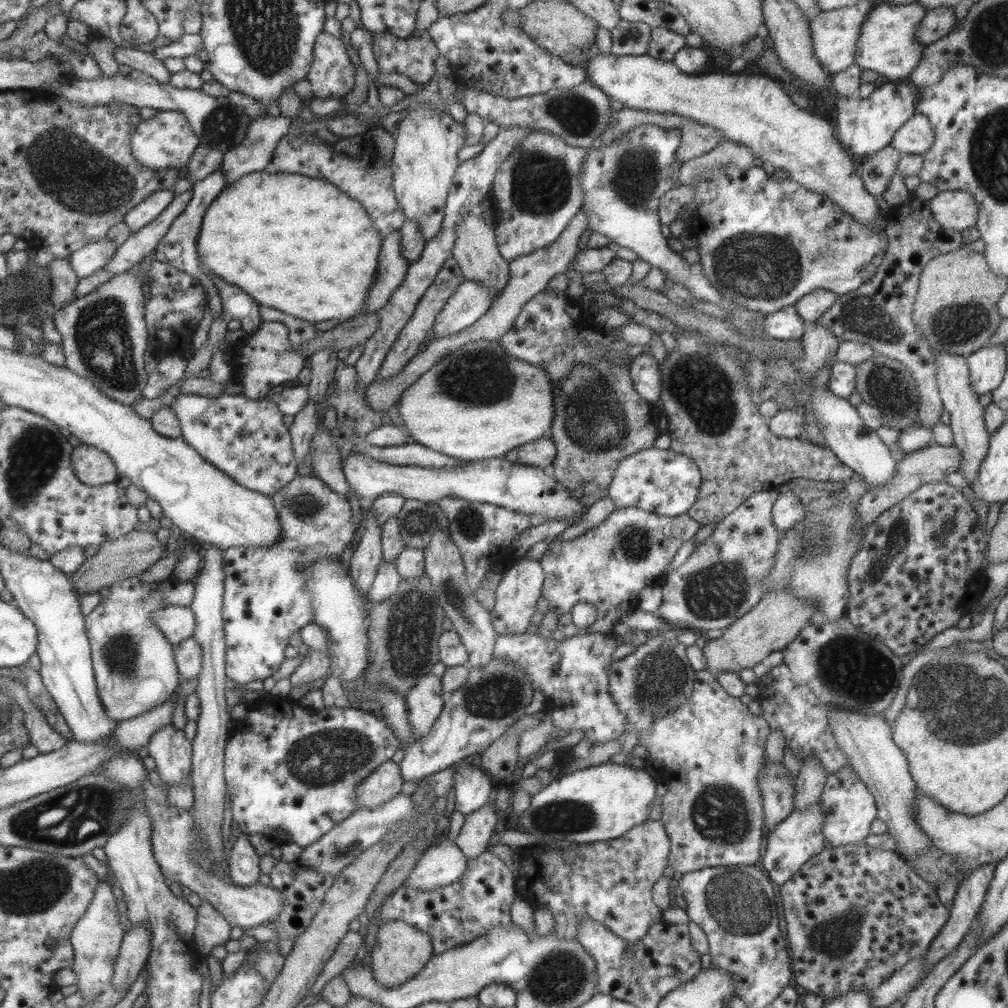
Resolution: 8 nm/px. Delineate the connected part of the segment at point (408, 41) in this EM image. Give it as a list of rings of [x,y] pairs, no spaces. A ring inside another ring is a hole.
[[[425,31],[421,36],[397,38],[391,34],[373,34],[372,54],[383,74],[399,72],[415,86],[423,86],[435,76],[434,60],[438,51]]]

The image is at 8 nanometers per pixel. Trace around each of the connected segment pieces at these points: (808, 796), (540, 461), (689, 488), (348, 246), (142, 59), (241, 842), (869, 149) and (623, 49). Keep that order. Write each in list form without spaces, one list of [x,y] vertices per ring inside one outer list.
[[[807,758],[807,761],[802,762],[801,769],[794,779],[794,809],[803,810],[820,800],[826,776],[821,763],[815,761],[815,758]]]
[[[548,436],[537,437],[535,440],[521,444],[504,454],[504,458],[515,464],[531,465],[549,470],[555,456],[556,448]]]
[[[644,448],[626,456],[617,463],[612,478],[607,497],[613,501],[614,510],[632,507],[669,517],[687,513],[701,485],[697,465],[688,456],[673,452],[670,448]]]
[[[266,170],[250,172],[223,187],[223,190],[209,203],[207,210],[203,213],[201,222],[195,250],[204,272],[210,270],[212,274],[219,276],[219,279],[222,279],[223,282],[237,286],[245,294],[249,294],[260,306],[274,308],[286,315],[310,323],[332,318],[343,321],[343,319],[351,318],[352,314],[364,309],[364,296],[369,291],[369,286],[373,284],[373,280],[375,280],[374,272],[382,239],[372,227],[361,203],[349,198],[345,193],[339,192],[334,184],[321,178],[309,178],[308,176],[285,172],[268,173]]]
[[[117,47],[112,53],[117,64],[129,66],[133,70],[151,76],[151,79],[162,84],[169,83],[170,73],[165,69],[162,60],[152,56],[151,53],[143,52],[138,48]]]
[[[239,833],[238,837],[232,842],[228,858],[228,874],[231,880],[238,886],[246,887],[257,884],[256,879],[259,874],[259,855],[251,847],[248,835]]]
[[[881,80],[867,96],[839,97],[836,99],[837,116],[834,134],[842,149],[855,159],[862,158],[890,145],[894,132],[916,112],[914,90],[916,88],[905,80]]]
[[[619,22],[611,33],[611,48],[609,52],[615,56],[646,55],[651,30],[648,24],[641,22]]]

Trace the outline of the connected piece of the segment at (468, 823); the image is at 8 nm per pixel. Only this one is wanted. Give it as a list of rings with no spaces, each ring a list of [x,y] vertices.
[[[488,800],[479,810],[464,815],[462,827],[452,841],[465,858],[475,858],[486,851],[489,837],[495,830],[495,814],[494,803]]]

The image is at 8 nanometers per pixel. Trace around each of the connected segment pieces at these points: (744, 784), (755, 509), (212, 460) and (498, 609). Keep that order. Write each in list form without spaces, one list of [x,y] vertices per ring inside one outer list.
[[[702,669],[694,671],[692,682],[692,693],[686,702],[678,707],[671,709],[664,717],[655,719],[649,728],[641,731],[638,736],[638,744],[647,750],[646,757],[657,761],[663,770],[667,772],[665,776],[669,778],[667,781],[666,792],[661,797],[661,816],[659,820],[663,823],[663,828],[669,839],[669,854],[667,862],[669,868],[673,871],[684,875],[705,867],[720,867],[733,865],[754,865],[759,860],[759,842],[761,838],[761,828],[764,825],[764,812],[762,807],[762,798],[760,797],[760,788],[758,785],[758,774],[765,766],[764,746],[767,735],[770,733],[768,724],[760,716],[756,716],[749,712],[748,706],[741,703],[738,697],[731,696],[723,690],[723,687],[717,682],[715,676],[707,670]]]
[[[776,491],[755,492],[727,514],[702,544],[661,584],[662,599],[655,614],[667,622],[681,622],[702,631],[725,630],[741,618],[765,594],[762,584],[775,564],[778,532],[774,529],[771,510]]]
[[[178,391],[176,399],[170,404],[177,420],[180,422],[180,436],[194,448],[209,464],[224,472],[237,484],[248,490],[271,496],[288,484],[299,470],[292,451],[290,434],[281,418],[275,400],[264,398],[251,400],[243,395],[221,393],[216,397],[183,394]]]
[[[530,557],[520,558],[501,577],[494,590],[494,603],[489,614],[495,635],[519,635],[525,633],[530,626],[531,615],[536,611],[535,605],[540,596],[544,572],[540,562]]]

